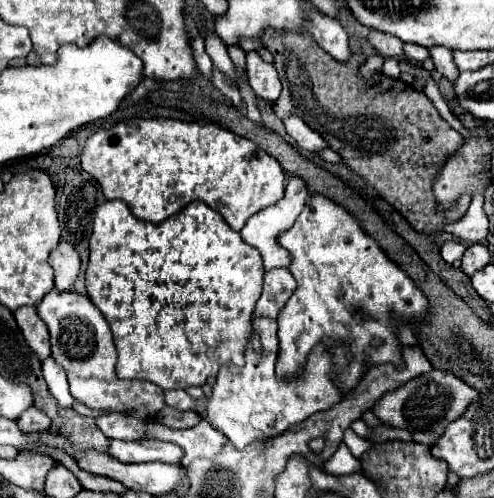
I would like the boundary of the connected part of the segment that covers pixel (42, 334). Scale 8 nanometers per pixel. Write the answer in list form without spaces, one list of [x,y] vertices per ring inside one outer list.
[[[25,306],[15,312],[17,326],[21,328],[21,334],[25,336],[25,342],[29,348],[35,352],[39,360],[45,360],[51,356],[51,346],[49,346],[49,330],[45,322],[39,318],[35,306]]]

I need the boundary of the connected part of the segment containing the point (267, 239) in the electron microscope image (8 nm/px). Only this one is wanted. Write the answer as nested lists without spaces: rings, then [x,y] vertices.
[[[289,176],[287,188],[285,188],[285,196],[281,198],[281,202],[273,204],[271,208],[263,208],[261,212],[253,214],[253,216],[247,220],[247,224],[243,226],[241,236],[243,236],[243,240],[245,240],[247,244],[255,246],[255,248],[261,252],[265,270],[269,270],[269,268],[289,268],[291,256],[289,256],[289,252],[287,252],[285,248],[281,248],[281,244],[277,242],[277,238],[279,238],[281,232],[285,232],[285,230],[289,230],[289,228],[293,226],[295,218],[297,218],[297,216],[303,212],[303,208],[305,208],[307,196],[309,196],[309,192],[307,192],[305,182],[301,182],[301,178],[297,178],[297,176]]]

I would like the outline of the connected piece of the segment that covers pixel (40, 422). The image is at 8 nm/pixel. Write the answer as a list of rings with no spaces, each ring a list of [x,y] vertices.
[[[31,406],[27,412],[21,414],[21,418],[17,420],[17,424],[19,424],[21,432],[31,434],[31,432],[43,432],[43,430],[47,430],[49,424],[51,424],[51,420],[49,420],[49,416],[45,416],[43,412],[39,412],[35,406]]]

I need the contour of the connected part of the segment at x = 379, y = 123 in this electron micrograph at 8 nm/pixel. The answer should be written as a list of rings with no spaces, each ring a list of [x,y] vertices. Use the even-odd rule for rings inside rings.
[[[265,28],[261,44],[273,54],[273,66],[277,68],[279,80],[283,84],[279,100],[273,102],[273,112],[279,120],[285,120],[287,116],[299,116],[301,120],[305,120],[305,124],[319,132],[329,148],[343,158],[343,164],[349,166],[357,176],[361,176],[369,186],[373,186],[377,194],[387,200],[417,232],[437,234],[445,224],[463,218],[471,202],[469,196],[461,196],[461,200],[449,212],[441,212],[431,188],[439,166],[457,148],[461,148],[463,136],[439,116],[433,102],[423,92],[417,92],[405,82],[389,78],[385,74],[373,74],[369,80],[359,78],[357,68],[363,64],[365,54],[353,54],[349,62],[341,64],[321,46],[317,46],[309,32],[277,32],[273,28]]]

